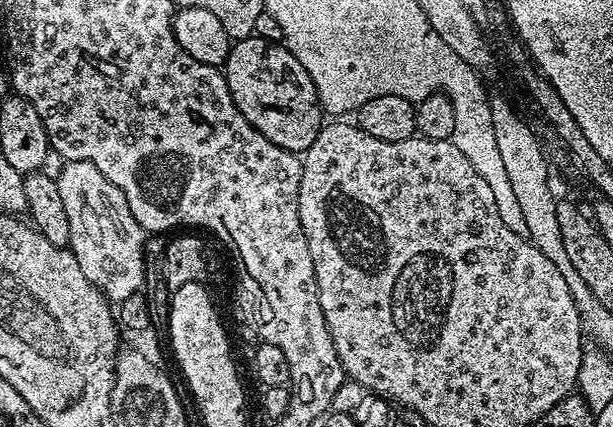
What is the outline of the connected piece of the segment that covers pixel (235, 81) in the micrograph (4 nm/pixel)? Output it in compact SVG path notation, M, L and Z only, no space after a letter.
M254 33L249 39L233 42L222 70L226 85L230 89L230 97L234 97L234 105L238 105L242 117L246 117L246 121L250 121L250 125L254 125L254 129L262 133L262 137L274 141L274 145L282 149L297 153L306 152L310 145L314 145L314 137L318 137L326 115L320 106L314 81L310 81L310 73L306 73L306 69L298 65L298 57L291 55L287 47L268 42Z

